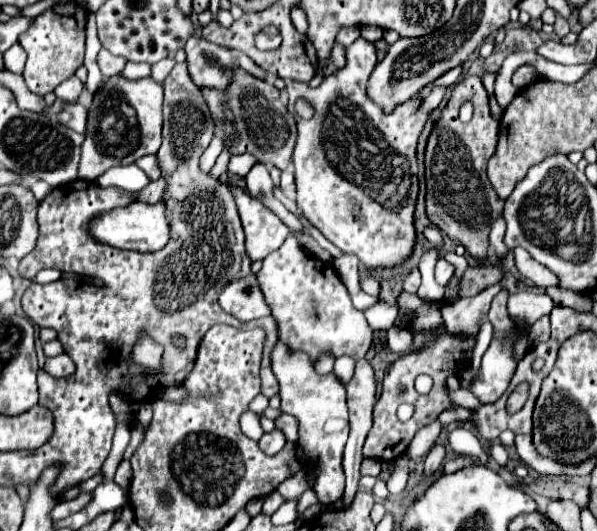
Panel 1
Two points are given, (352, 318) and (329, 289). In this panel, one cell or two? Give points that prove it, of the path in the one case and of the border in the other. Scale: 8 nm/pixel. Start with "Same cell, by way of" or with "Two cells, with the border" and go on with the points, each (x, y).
Same cell, by way of (337, 306)

